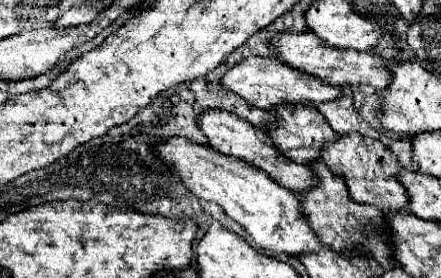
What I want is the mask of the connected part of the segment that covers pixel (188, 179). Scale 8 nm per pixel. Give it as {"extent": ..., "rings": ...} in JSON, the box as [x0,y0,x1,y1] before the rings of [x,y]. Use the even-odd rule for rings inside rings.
{"extent":[154,138,322,256],"rings":[[[170,138],[170,142],[162,142],[162,146],[154,146],[154,152],[166,164],[172,166],[174,174],[198,198],[222,206],[232,220],[236,220],[240,226],[248,230],[248,234],[260,248],[272,252],[284,252],[290,256],[318,252],[322,248],[318,236],[304,220],[304,212],[298,196],[278,186],[260,168],[254,168],[242,160],[214,152],[210,146],[198,146],[186,142],[186,138]]]}

